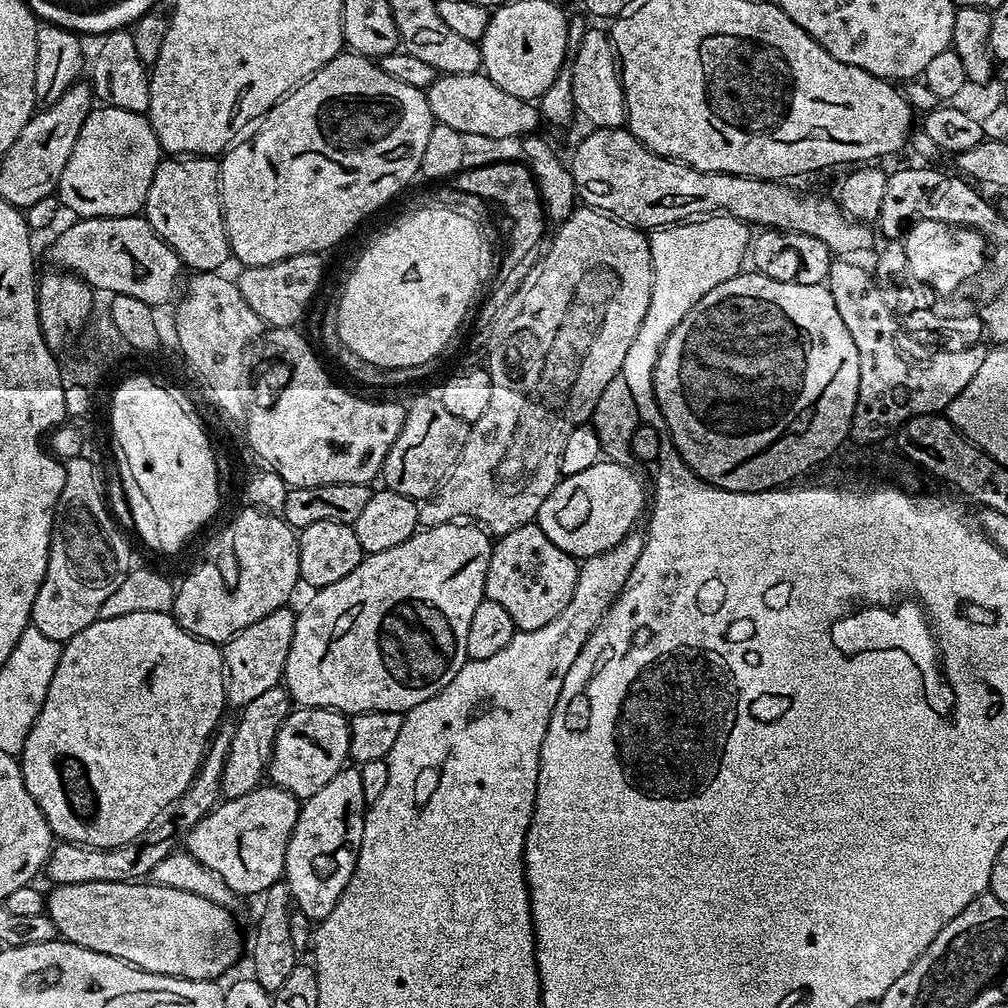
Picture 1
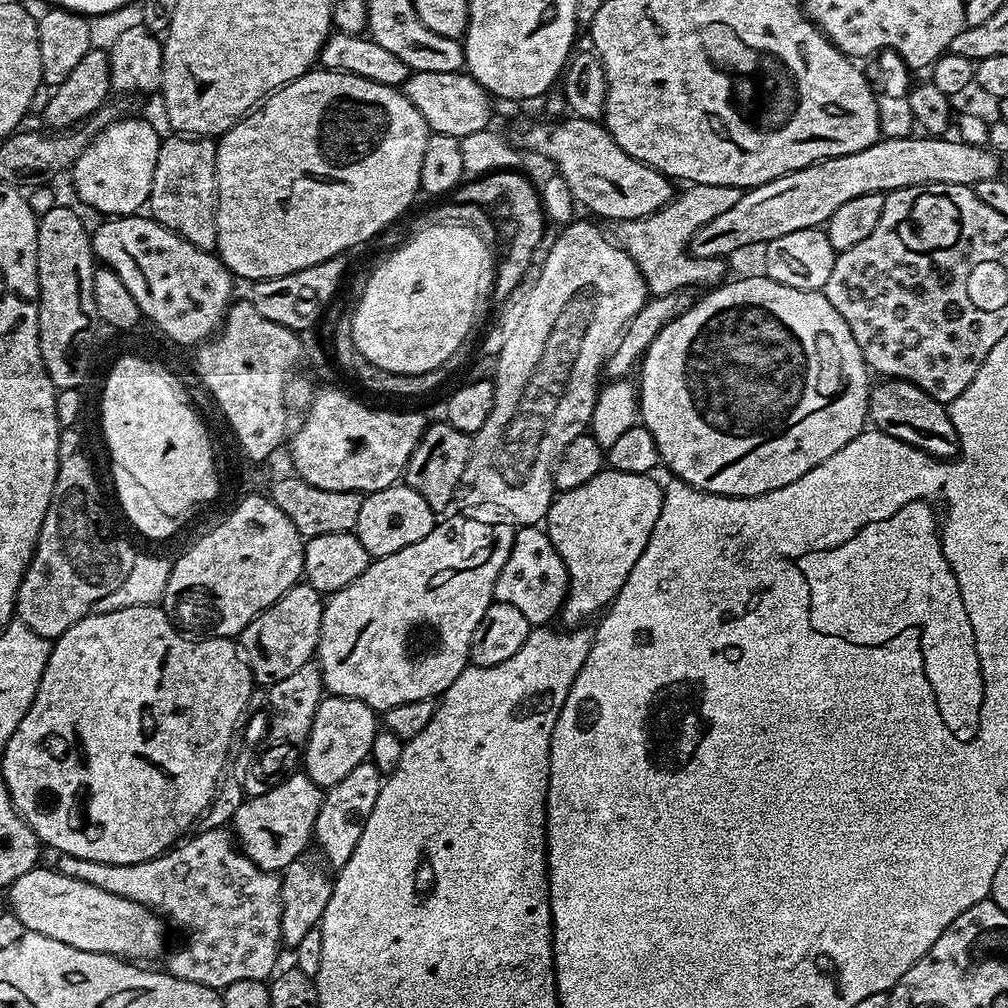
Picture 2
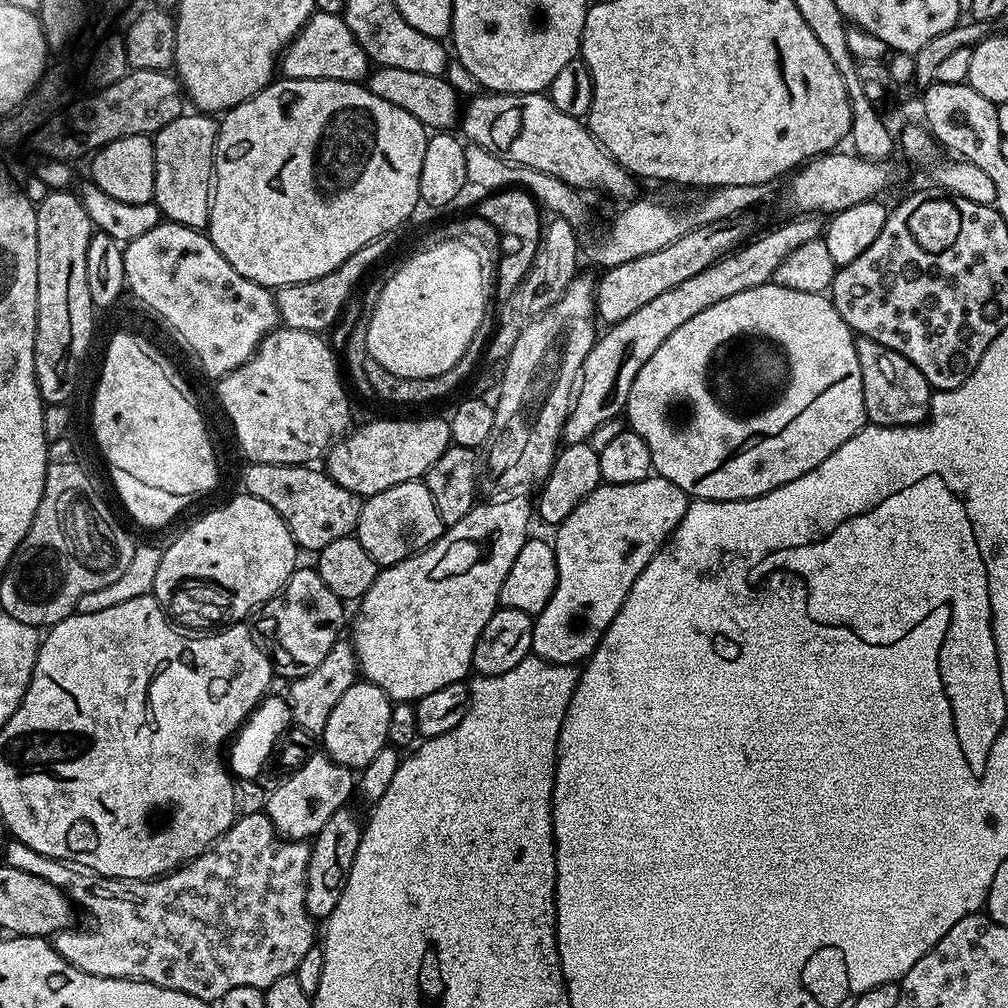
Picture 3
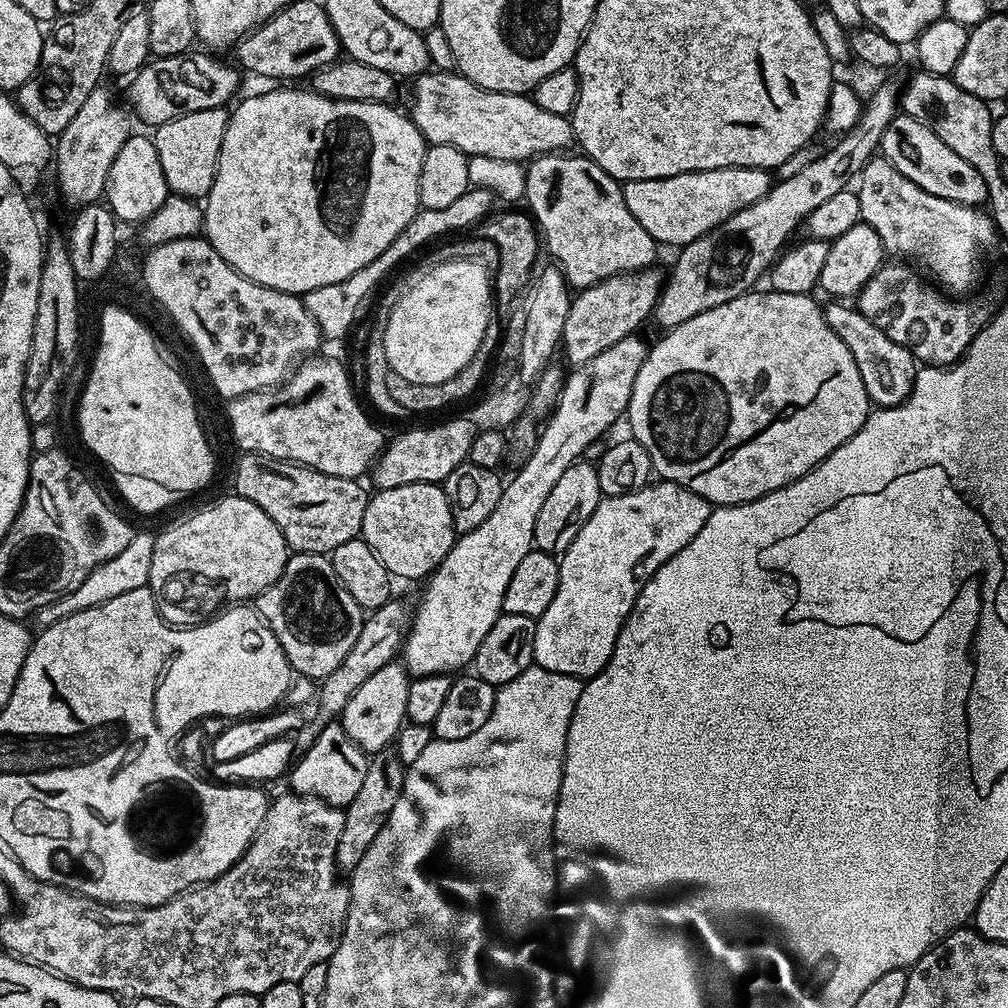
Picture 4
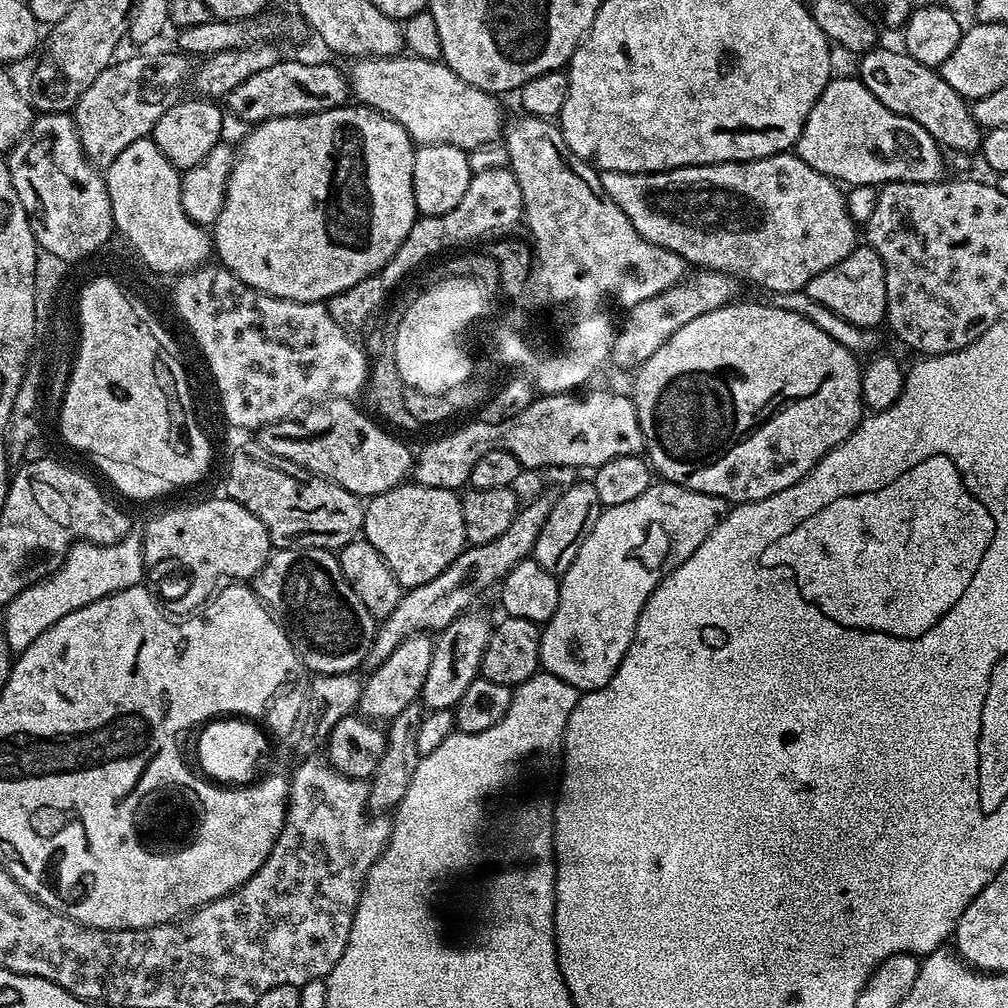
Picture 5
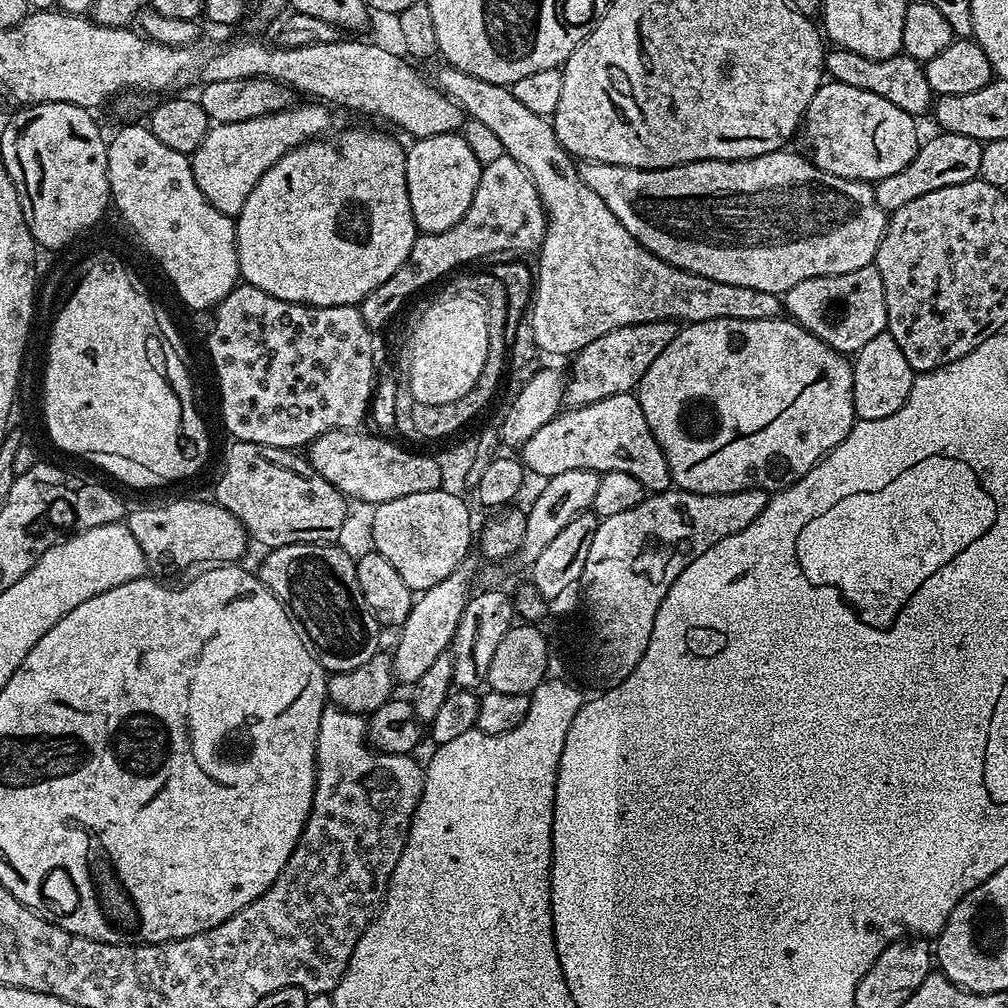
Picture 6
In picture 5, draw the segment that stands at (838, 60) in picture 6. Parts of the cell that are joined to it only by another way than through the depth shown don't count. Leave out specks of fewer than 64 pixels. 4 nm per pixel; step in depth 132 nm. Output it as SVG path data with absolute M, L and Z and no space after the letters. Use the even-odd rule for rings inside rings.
M877 46L872 51L863 53L858 61L858 79L866 86L866 90L870 90L870 94L874 94L874 98L878 98L878 102L882 102L882 106L918 122L918 126L922 126L922 130L930 133L937 144L945 149L953 148L951 150L953 153L972 154L979 149L982 129L972 116L969 101L959 96L954 90L954 86L950 86L950 82L943 80L937 69L922 66L922 62L918 62L903 50L891 52L890 49L883 48L883 46Z

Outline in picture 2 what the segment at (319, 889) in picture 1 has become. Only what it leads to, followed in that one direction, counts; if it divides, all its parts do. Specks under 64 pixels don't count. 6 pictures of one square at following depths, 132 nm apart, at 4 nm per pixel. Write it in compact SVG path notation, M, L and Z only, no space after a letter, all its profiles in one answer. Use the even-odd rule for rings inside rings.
M371 762L354 766L342 782L324 792L324 801L316 819L315 843L325 861L333 869L340 869L354 854L354 846L358 846L358 838L362 838L362 830L366 830L366 818L370 818L370 810L374 810L374 802L378 802L378 794L382 783L382 774Z

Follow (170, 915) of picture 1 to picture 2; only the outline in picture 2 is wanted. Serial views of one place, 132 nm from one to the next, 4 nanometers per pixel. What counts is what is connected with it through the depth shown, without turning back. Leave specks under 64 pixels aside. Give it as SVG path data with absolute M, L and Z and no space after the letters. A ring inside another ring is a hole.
M37 866L30 869L22 878L18 878L6 890L7 907L11 915L21 924L21 929L37 932L46 938L54 938L58 942L66 942L66 946L74 946L87 952L101 952L107 956L119 956L132 962L146 962L150 956L156 956L164 948L164 924L152 909L134 902L130 898L122 898L118 894L110 894L98 886L85 880L70 878L57 872L55 867Z

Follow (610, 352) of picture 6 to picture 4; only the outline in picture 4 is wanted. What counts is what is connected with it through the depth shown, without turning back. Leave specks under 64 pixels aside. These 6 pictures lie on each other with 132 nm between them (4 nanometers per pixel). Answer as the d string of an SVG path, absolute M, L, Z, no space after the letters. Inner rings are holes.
M885 82L880 85L874 94L863 101L860 117L854 127L843 133L833 148L825 147L817 160L810 162L810 166L798 170L798 174L790 178L776 180L765 196L758 197L745 208L744 205L737 207L736 213L722 221L714 230L683 245L679 249L680 257L677 258L672 273L663 281L660 299L656 302L654 320L661 324L661 329L674 329L714 306L722 306L722 302L730 302L755 289L756 279L771 269L792 231L799 224L801 227L808 215L822 206L822 202L845 191L865 162L877 155L882 134L898 114L901 100L902 88L899 83L896 85Z

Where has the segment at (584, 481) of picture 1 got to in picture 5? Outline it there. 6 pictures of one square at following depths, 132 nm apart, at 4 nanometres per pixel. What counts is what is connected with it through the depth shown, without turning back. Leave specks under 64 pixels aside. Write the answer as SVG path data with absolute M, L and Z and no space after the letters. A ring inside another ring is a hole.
M654 482L631 502L622 502L622 506L604 508L600 513L598 522L594 522L594 530L590 530L590 534L586 534L586 542L582 542L582 550L578 550L578 558L574 558L574 562L570 562L570 570L566 570L563 576L559 577L558 610L554 610L554 614L547 624L543 625L540 633L540 668L558 678L562 678L562 682L570 682L570 686L574 686L576 691L581 694L593 692L602 686L606 686L606 682L610 682L610 678L614 678L626 650L630 650L630 642L634 638L638 618L642 614L650 594L656 591L657 586L665 576L668 576L678 566L682 566L682 562L686 562L686 558L690 558L690 554L694 554L694 550L698 550L698 546L702 546L702 542L708 537L710 530L714 530L714 526L718 526L720 519L728 515L729 507L729 501L717 496L695 492L686 486L678 486L667 482Z

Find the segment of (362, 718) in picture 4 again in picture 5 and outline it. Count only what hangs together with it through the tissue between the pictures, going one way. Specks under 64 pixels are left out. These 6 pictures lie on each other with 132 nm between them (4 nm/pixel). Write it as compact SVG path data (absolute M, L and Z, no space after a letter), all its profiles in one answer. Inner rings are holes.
M417 634L406 638L382 662L382 666L371 669L370 675L364 680L364 689L360 692L359 715L373 722L387 722L393 720L406 706L417 703L422 682L426 682L426 673L430 670L430 658L434 640L431 635Z

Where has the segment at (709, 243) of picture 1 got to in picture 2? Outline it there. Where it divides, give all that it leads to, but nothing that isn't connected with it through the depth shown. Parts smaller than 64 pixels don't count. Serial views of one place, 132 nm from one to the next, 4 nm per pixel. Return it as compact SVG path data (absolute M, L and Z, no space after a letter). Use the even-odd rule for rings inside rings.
M694 184L685 189L681 196L679 193L666 207L659 208L654 214L644 216L641 220L621 220L615 225L616 243L626 254L630 254L630 258L634 258L652 296L692 290L695 284L716 286L725 279L723 259L703 260L688 251L692 235L706 222L710 222L710 218L722 214L722 210L730 210L730 206L738 202L741 189L709 184Z

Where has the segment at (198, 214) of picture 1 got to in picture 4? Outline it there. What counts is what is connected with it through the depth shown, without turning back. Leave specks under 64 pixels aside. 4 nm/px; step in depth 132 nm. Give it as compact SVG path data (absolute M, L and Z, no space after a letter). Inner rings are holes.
M227 107L194 110L194 114L182 114L182 118L174 118L155 129L158 162L162 162L162 174L166 174L166 186L171 195L188 196L195 201L207 197L216 177L229 115Z

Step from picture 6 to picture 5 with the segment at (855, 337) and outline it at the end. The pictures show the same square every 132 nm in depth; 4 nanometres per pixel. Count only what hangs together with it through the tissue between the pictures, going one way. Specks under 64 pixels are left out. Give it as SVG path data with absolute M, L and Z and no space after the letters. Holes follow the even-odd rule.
M857 246L850 254L846 254L846 258L842 258L842 262L838 262L838 266L830 266L830 270L822 270L822 274L810 278L806 291L810 298L814 298L814 302L826 306L826 310L834 310L834 314L838 314L838 318L844 318L846 322L859 328L875 329L876 324L885 323L888 315L884 263L882 258L878 258L875 250L867 246Z

